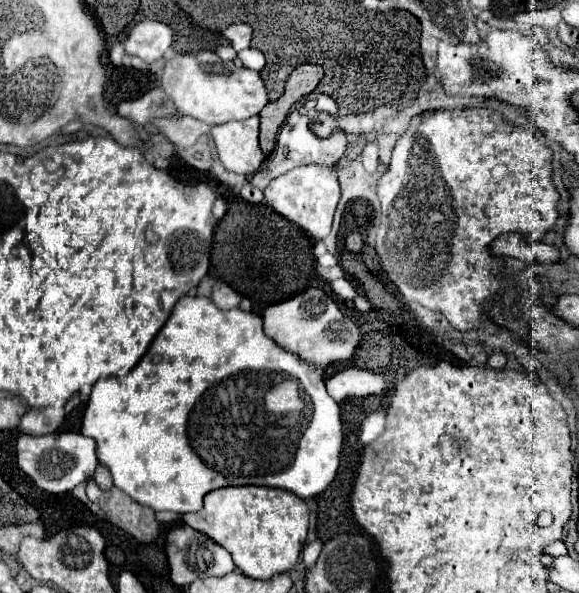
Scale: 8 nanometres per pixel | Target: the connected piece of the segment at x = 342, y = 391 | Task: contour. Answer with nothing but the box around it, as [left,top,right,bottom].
[327,367,385,404]

